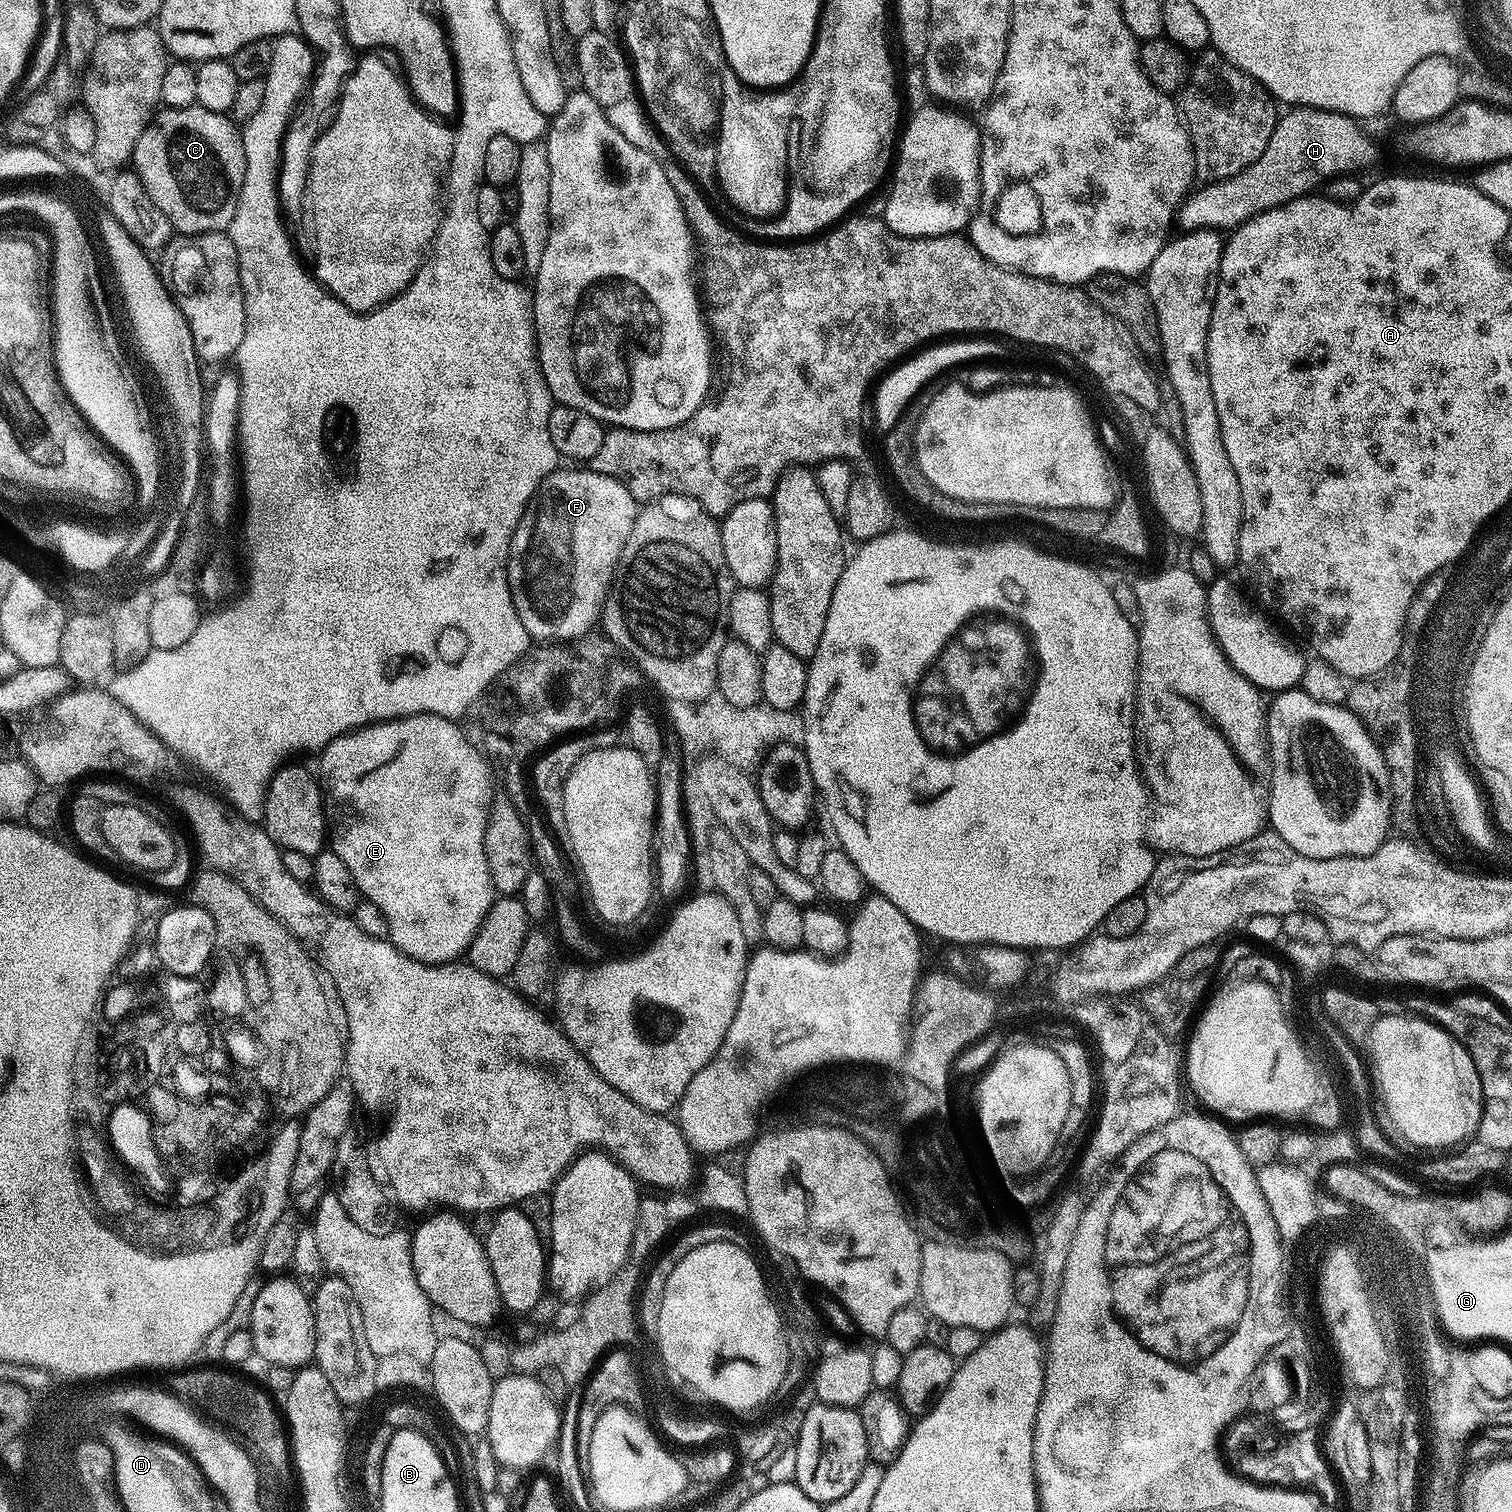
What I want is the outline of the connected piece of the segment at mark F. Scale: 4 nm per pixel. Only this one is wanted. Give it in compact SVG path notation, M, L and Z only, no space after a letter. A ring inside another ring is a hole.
M564 466L561 470L554 470L550 475L545 476L542 483L536 485L536 492L528 502L528 507L523 509L520 514L520 520L512 529L512 541L506 549L506 579L510 582L510 594L512 595L512 611L518 614L520 626L525 628L529 637L537 641L539 636L551 636L554 642L558 642L564 636L570 636L572 633L582 632L588 624L592 623L592 617L600 618L604 611L604 602L607 599L610 584L616 579L616 567L620 561L622 550L626 546L626 538L630 538L630 530L634 530L634 522L638 511L638 502L614 478L606 474L598 474L591 470L585 470L580 466Z

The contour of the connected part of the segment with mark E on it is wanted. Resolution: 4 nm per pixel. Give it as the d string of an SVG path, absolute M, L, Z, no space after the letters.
M420 710L415 716L388 718L383 722L360 726L353 731L338 734L318 756L321 772L319 775L322 777L323 791L326 793L324 810L326 824L330 829L331 851L336 852L338 858L346 862L350 874L354 874L354 882L358 886L361 897L374 902L374 906L378 906L378 910L386 914L388 939L392 941L393 946L402 954L423 964L446 964L463 957L471 946L473 938L476 937L476 932L480 929L480 924L486 918L486 914L492 909L494 899L491 874L483 848L490 801L493 799L492 779L494 776L481 749L475 743L472 745L468 741L467 734L460 727L457 721L434 716L428 710Z

